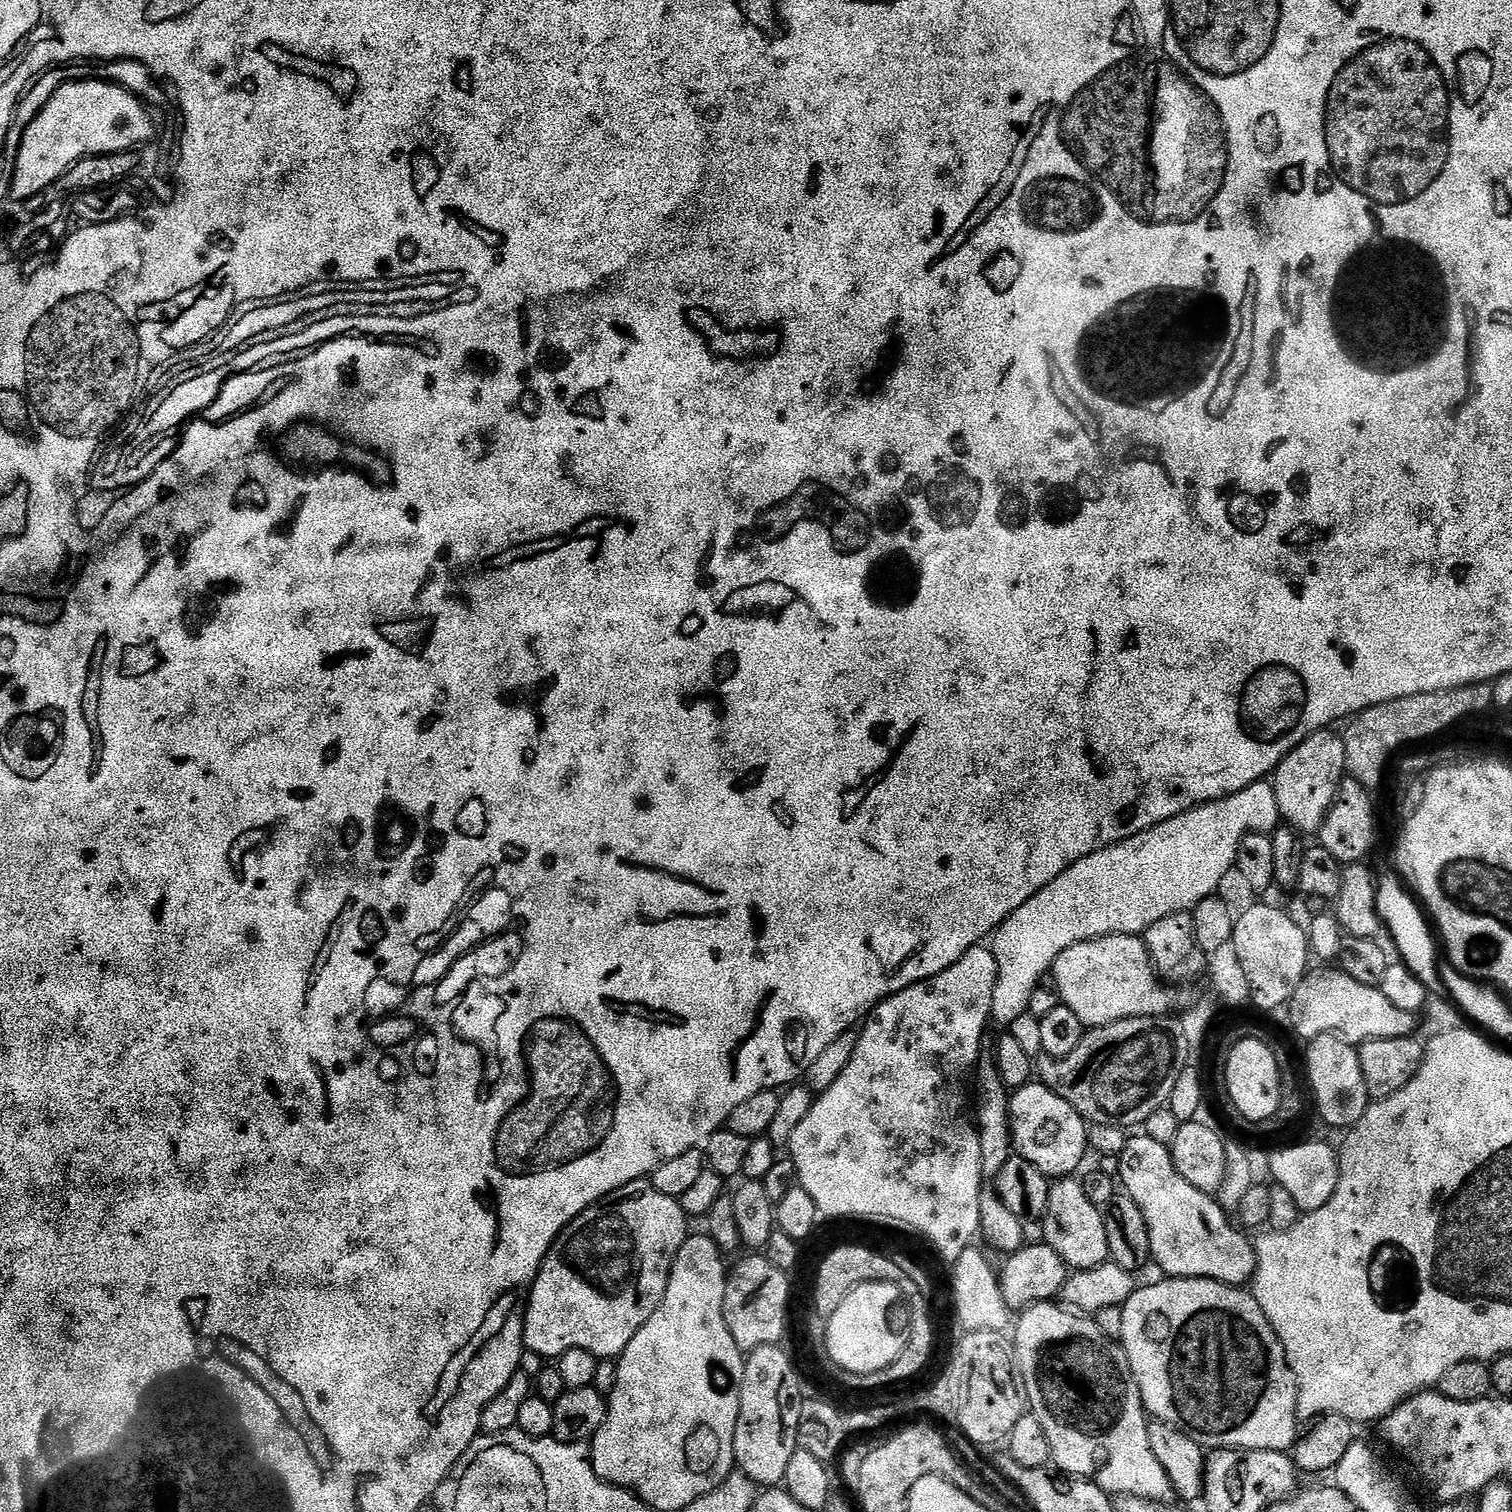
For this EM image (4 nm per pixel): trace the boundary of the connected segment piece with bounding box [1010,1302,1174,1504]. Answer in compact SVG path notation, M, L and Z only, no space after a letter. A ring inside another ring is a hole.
M1056 1302L1034 1304L1023 1309L1019 1316L1010 1343L1027 1407L1038 1418L1046 1433L1046 1442L1050 1442L1052 1464L1073 1478L1092 1481L1103 1492L1116 1498L1137 1496L1158 1504L1173 1499L1170 1478L1166 1478L1162 1466L1158 1466L1158 1458L1154 1458L1154 1450L1150 1450L1150 1420L1123 1347L1106 1338L1102 1330L1098 1330L1095 1319L1077 1314Z

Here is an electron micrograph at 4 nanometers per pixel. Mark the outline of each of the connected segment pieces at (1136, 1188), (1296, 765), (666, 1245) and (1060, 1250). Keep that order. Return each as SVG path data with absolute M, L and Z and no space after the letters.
M1143 1134L1133 1135L1127 1146L1121 1150L1119 1158L1119 1183L1127 1196L1138 1202L1138 1210L1142 1210L1142 1218L1146 1218L1151 1259L1154 1264L1156 1260L1165 1277L1178 1280L1217 1280L1237 1286L1247 1285L1251 1281L1253 1273L1256 1272L1256 1249L1253 1241L1248 1241L1243 1236L1245 1233L1235 1223L1232 1225L1228 1221L1229 1213L1215 1195L1198 1190L1198 1186L1190 1186L1190 1182L1186 1182L1186 1178L1178 1174L1169 1145L1154 1142L1154 1138Z
M1321 730L1305 738L1284 761L1276 767L1274 787L1278 798L1281 821L1301 834L1319 833L1341 780L1345 779L1348 763L1344 737L1332 730Z
M648 1178L630 1182L626 1186L619 1188L618 1191L611 1192L609 1196L599 1200L597 1204L592 1204L588 1207L581 1216L574 1218L571 1224L567 1224L558 1239L553 1242L552 1248L542 1262L536 1281L533 1282L530 1291L527 1293L524 1314L525 1349L530 1352L536 1352L545 1358L551 1358L551 1356L552 1358L559 1358L562 1354L566 1354L566 1350L571 1348L586 1350L600 1360L619 1358L626 1350L626 1346L630 1346L634 1334L638 1334L638 1330L642 1330L642 1326L646 1326L646 1322L652 1317L654 1310L658 1310L658 1306L666 1294L666 1286L670 1282L670 1274L672 1273L678 1250L682 1250L682 1246L688 1241L690 1235L688 1224L690 1224L690 1218L682 1210L680 1201L670 1198L670 1194L662 1194L660 1191L654 1190L651 1179Z
M1060 1178L1048 1189L1048 1201L1042 1217L1043 1243L1051 1246L1064 1259L1069 1269L1081 1272L1109 1263L1106 1222L1101 1208L1086 1198L1084 1185L1076 1178Z

